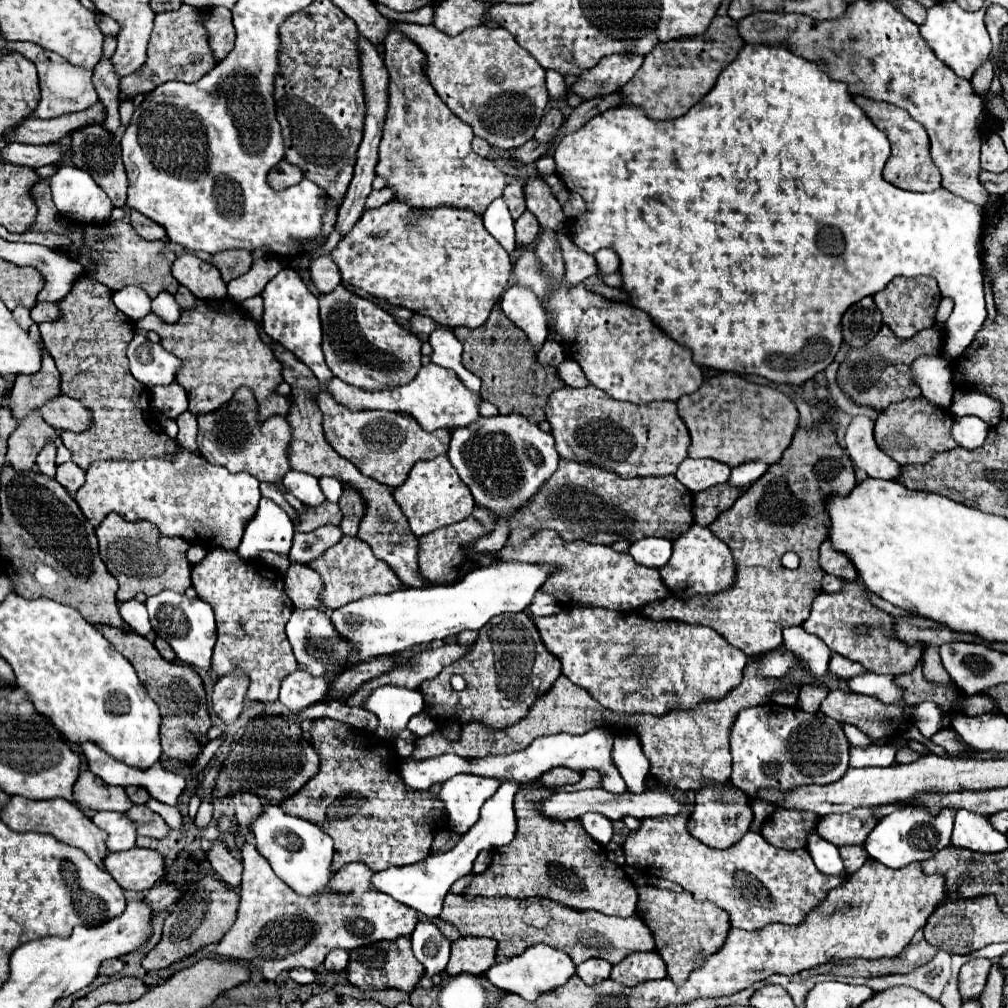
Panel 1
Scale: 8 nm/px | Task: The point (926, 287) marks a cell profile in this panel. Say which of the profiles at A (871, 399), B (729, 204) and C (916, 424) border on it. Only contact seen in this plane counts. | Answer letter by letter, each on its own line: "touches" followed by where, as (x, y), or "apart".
A: touches (907, 338)
B: touches (913, 277)
C: apart

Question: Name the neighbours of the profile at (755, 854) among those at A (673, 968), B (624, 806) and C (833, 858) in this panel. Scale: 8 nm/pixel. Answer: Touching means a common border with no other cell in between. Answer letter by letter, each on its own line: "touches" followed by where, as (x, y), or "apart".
A: touches (710, 902)
B: touches (666, 815)
C: touches (818, 869)

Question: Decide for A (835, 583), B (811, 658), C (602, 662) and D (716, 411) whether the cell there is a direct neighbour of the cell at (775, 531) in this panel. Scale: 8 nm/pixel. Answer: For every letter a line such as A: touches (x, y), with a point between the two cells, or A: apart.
A: touches (821, 583)
B: touches (785, 628)
C: touches (699, 624)
D: touches (786, 447)

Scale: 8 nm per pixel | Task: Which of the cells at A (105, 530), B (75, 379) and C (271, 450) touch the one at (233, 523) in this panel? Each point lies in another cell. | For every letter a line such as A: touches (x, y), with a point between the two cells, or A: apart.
A: touches (148, 522)
B: touches (132, 459)
C: touches (227, 468)

